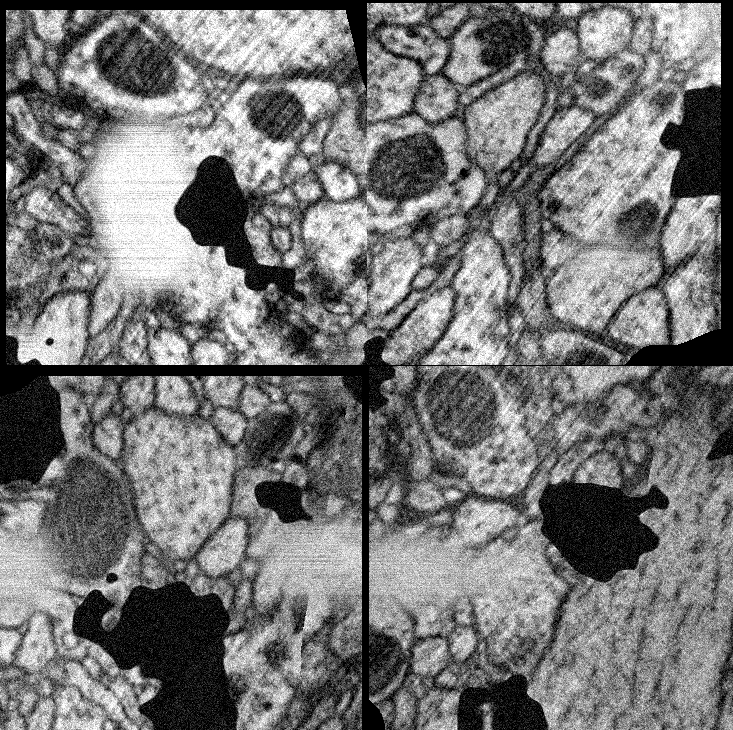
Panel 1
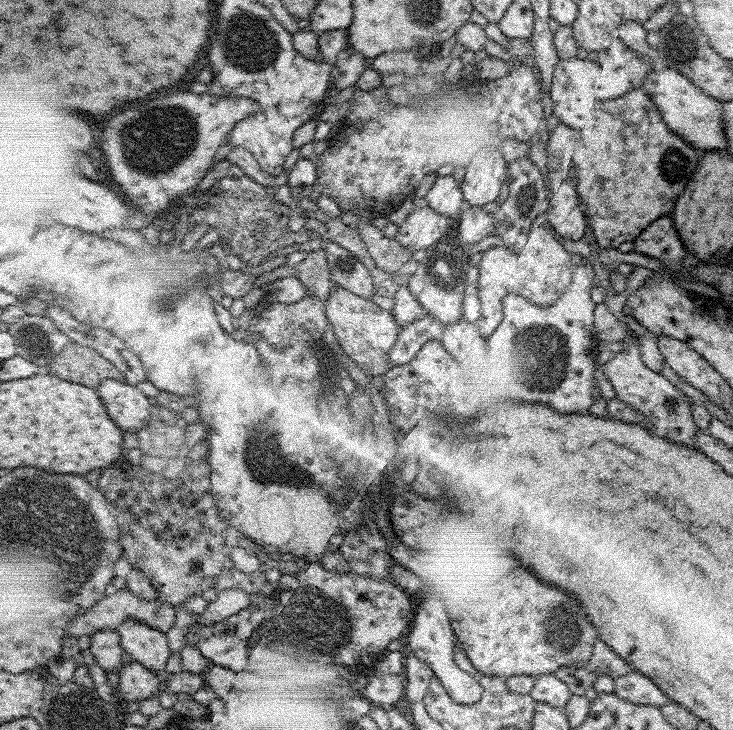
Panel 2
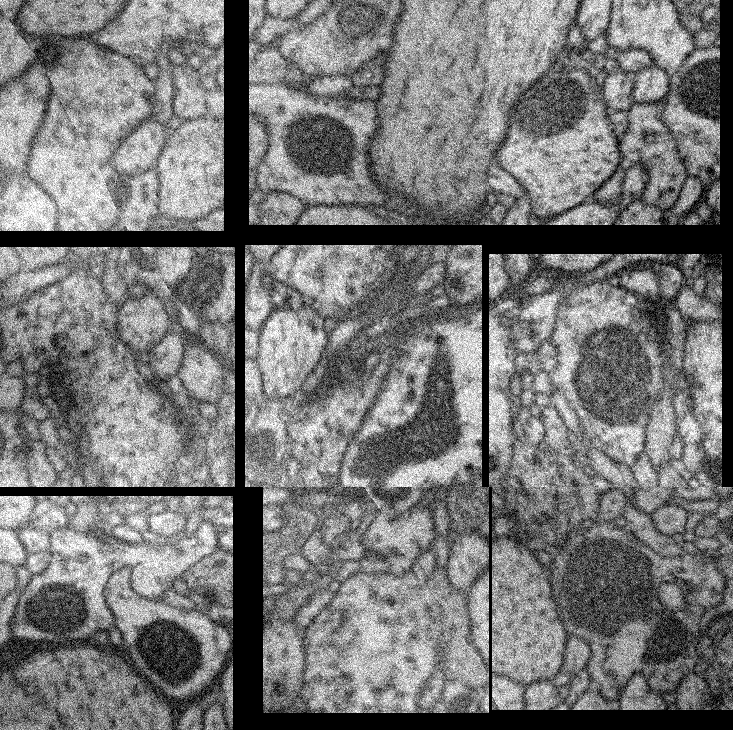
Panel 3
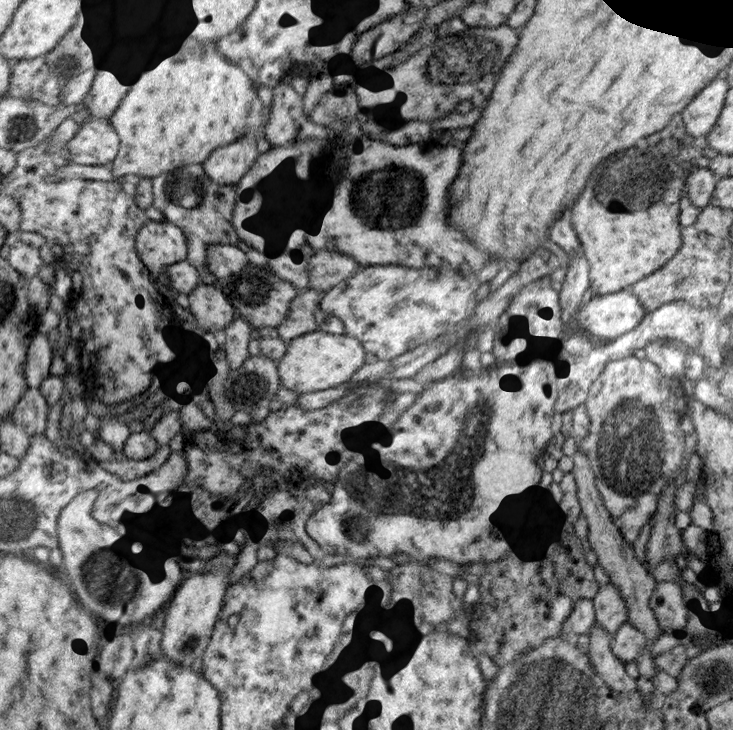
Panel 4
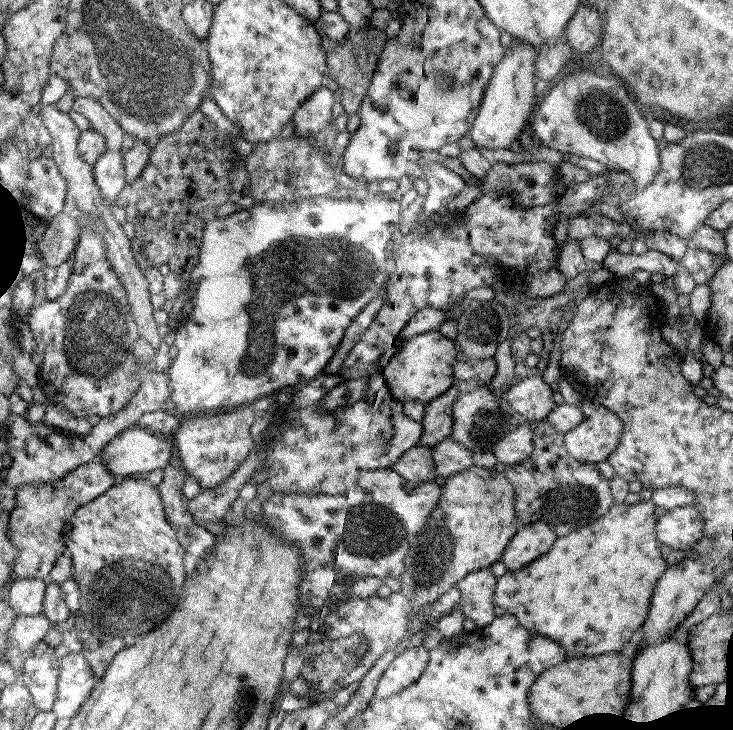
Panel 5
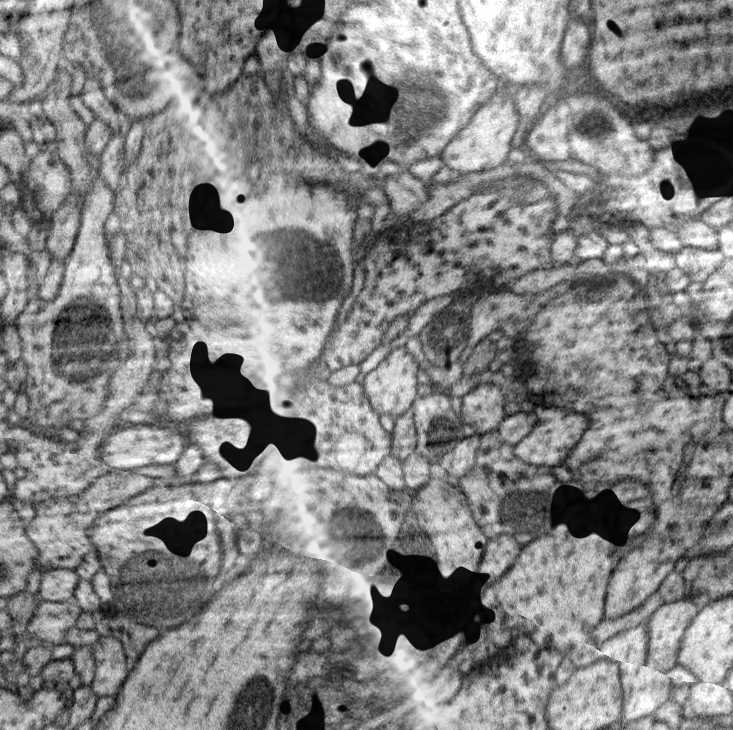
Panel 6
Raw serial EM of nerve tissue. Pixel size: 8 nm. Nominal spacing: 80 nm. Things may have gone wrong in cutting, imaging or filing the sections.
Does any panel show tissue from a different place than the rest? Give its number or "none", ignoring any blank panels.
none

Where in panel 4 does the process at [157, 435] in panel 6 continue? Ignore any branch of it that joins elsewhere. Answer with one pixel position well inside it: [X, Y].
[608, 316]

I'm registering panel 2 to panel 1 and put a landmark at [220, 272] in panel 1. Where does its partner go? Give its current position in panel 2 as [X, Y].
[375, 152]

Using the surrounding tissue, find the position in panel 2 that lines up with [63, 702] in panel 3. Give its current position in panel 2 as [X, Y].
[138, 1]

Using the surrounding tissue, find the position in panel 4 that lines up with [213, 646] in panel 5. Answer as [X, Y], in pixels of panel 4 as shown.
[558, 125]

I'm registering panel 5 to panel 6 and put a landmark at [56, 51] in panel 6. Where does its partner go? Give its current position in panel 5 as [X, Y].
[51, 58]

